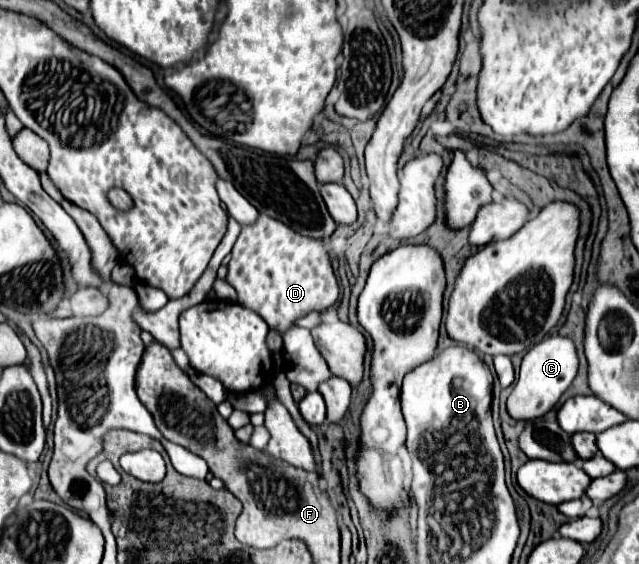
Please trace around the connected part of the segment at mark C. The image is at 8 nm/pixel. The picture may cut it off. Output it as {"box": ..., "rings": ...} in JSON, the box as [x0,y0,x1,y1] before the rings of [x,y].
{"box":[507,335,579,419],"rings":[[[563,335],[545,337],[543,341],[533,345],[533,349],[529,349],[527,355],[523,357],[517,385],[513,387],[507,399],[509,415],[513,419],[535,419],[545,415],[569,389],[569,385],[577,377],[577,371],[579,371],[579,357],[573,339]]]}

